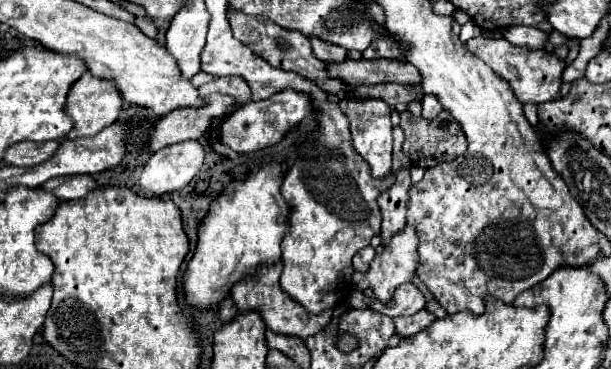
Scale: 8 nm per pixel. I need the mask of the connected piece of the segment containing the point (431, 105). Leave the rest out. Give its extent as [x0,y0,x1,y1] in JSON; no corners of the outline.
[423,95,441,119]

